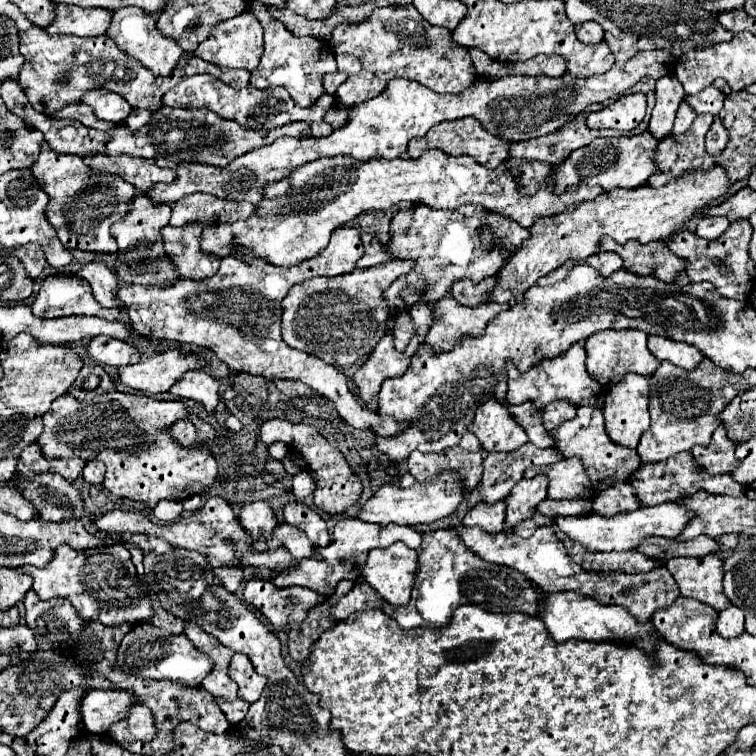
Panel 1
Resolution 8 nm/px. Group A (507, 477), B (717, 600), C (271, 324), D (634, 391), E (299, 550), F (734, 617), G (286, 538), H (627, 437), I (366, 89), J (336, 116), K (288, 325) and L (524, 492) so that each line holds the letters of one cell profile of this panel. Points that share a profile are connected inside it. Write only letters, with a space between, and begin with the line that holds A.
A
B
C
D H
E G
F
I
J
K
L

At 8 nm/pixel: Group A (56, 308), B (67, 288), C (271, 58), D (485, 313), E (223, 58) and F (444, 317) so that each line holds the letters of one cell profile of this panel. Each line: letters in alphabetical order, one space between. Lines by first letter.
A B
C
D F
E

